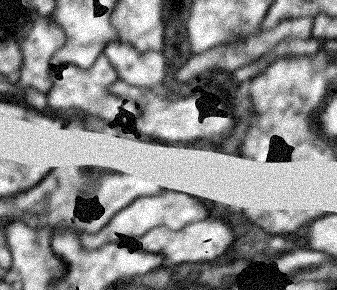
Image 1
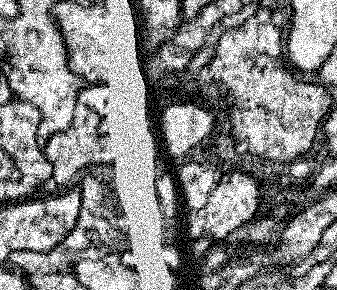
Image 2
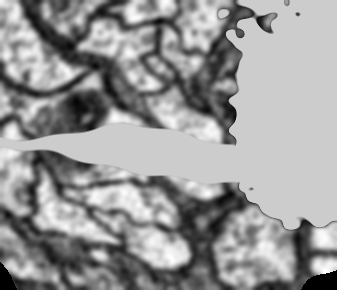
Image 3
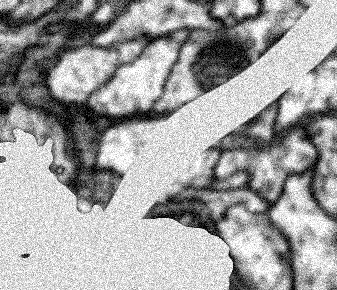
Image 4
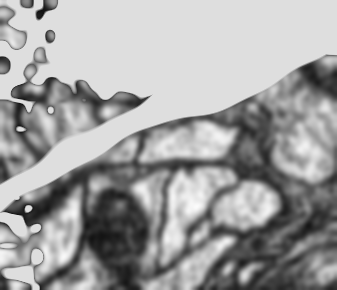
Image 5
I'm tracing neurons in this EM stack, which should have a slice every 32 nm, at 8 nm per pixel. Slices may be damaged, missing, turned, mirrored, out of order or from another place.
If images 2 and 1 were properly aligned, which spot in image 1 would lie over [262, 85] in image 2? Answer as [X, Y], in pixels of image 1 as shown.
[288, 125]

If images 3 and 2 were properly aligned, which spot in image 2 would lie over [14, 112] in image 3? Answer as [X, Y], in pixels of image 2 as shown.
[75, 261]

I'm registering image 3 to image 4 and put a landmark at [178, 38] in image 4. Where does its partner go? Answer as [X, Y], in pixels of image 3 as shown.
[75, 195]

